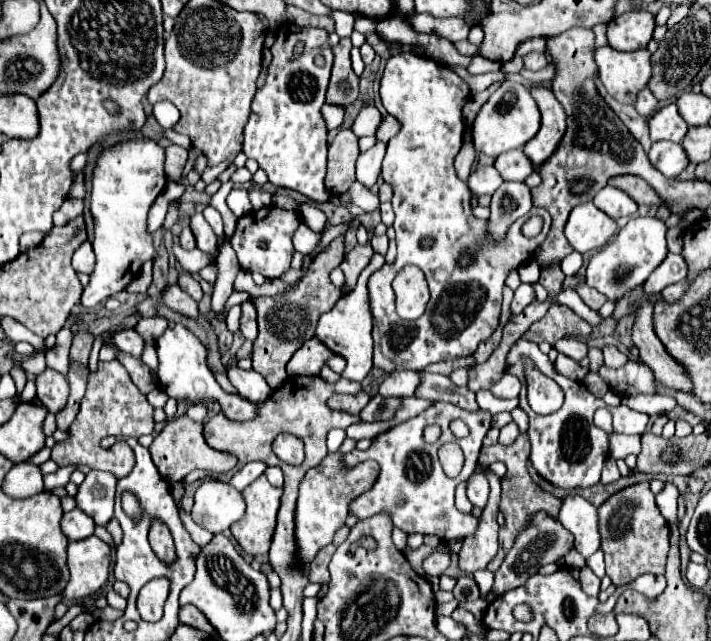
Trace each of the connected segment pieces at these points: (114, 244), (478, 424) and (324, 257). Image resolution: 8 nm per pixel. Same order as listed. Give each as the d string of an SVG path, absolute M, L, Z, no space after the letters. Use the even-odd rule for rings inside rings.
M137 139L103 151L92 176L91 213L94 221L95 271L83 289L79 305L93 309L111 295L125 291L141 265L153 257L153 239L147 235L147 211L165 187L165 151L157 141Z
M435 403L431 409L423 411L421 415L417 415L405 423L399 423L393 429L377 435L373 439L373 445L367 451L355 449L345 457L347 465L357 465L365 459L373 459L381 467L381 473L379 473L373 489L369 489L361 497L357 497L349 509L359 519L369 517L371 511L389 511L393 525L397 525L399 529L403 529L407 533L437 535L443 541L469 537L471 533L475 533L477 519L473 515L463 515L457 511L457 507L453 503L453 497L455 497L453 493L455 493L457 483L463 483L471 477L471 473L477 465L479 451L481 451L481 441L483 441L485 433L489 431L489 427L491 427L491 415L485 411L473 413L473 411L465 411L465 409L451 405L451 403ZM453 419L463 419L471 431L465 439L459 439L459 445L463 445L463 453L465 453L465 467L457 479L447 477L441 469L439 459L437 459L437 449L443 443L457 441L457 437L449 429L449 423ZM431 423L437 423L441 427L441 437L437 443L427 445L423 441L423 429Z
M343 235L335 237L335 241L331 241L331 245L313 259L309 271L303 275L303 279L299 281L295 289L283 291L275 297L251 297L257 309L257 323L259 323L259 335L253 345L253 369L265 377L265 381L269 383L273 391L279 389L287 381L285 365L289 357L305 341L315 337L315 327L317 327L319 317L331 311L333 305L343 295L341 289L337 289L329 281L329 273L343 261L343 239L345 239Z

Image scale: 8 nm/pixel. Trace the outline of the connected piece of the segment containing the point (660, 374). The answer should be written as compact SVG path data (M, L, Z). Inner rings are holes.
M641 305L633 313L637 317L633 325L633 341L639 349L641 361L651 367L655 379L661 381L665 387L691 393L691 381L687 381L683 367L669 353L665 353L663 343L653 331L653 305Z

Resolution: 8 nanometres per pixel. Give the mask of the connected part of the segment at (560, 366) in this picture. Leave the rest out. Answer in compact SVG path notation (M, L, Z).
M563 355L557 357L555 369L557 369L557 373L561 373L561 375L565 375L569 379L575 379L575 381L583 381L585 375L589 373L587 369L581 369L581 365L577 361L571 361L569 357L563 357Z

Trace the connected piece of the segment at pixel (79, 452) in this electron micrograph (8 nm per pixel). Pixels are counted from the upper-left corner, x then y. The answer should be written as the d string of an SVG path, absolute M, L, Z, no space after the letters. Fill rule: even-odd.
M119 361L99 363L97 373L89 375L87 393L81 401L79 415L69 429L69 439L53 447L51 459L59 467L77 463L77 465L87 465L91 469L109 471L109 449L107 451L101 449L99 441L109 435L139 439L141 435L147 435L147 433L153 433L153 407L147 403L145 395L137 389L127 369Z

